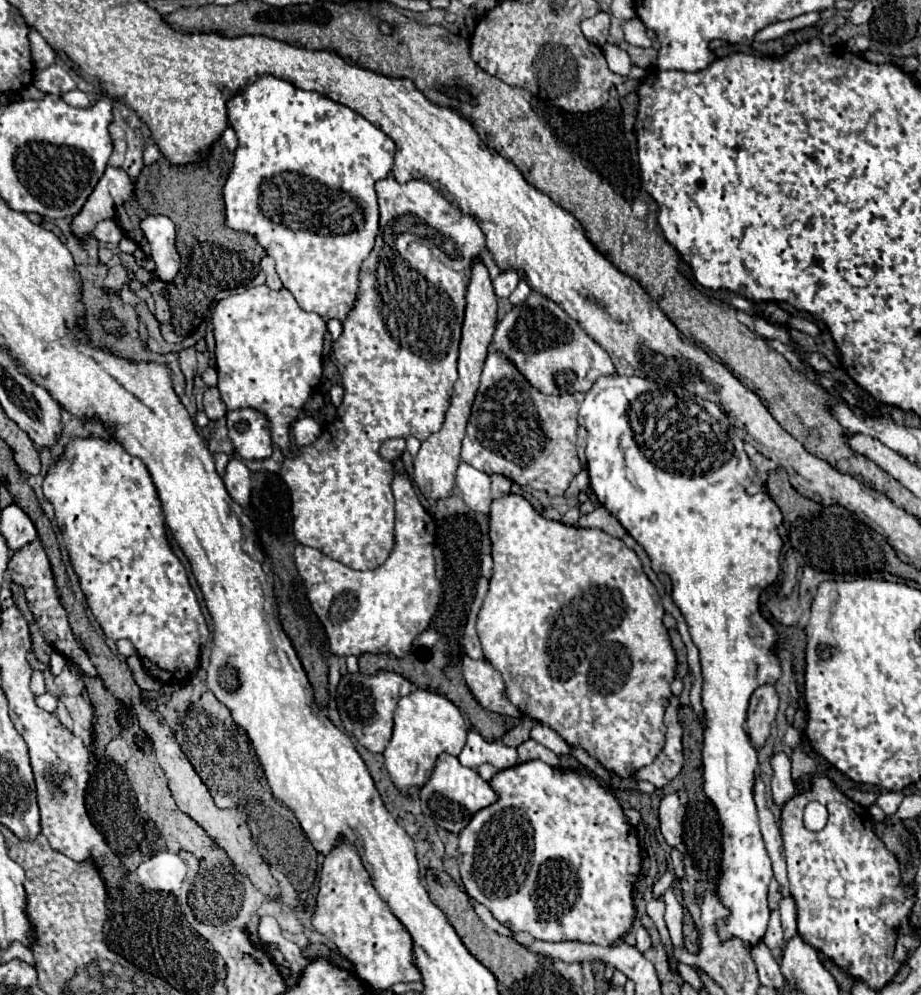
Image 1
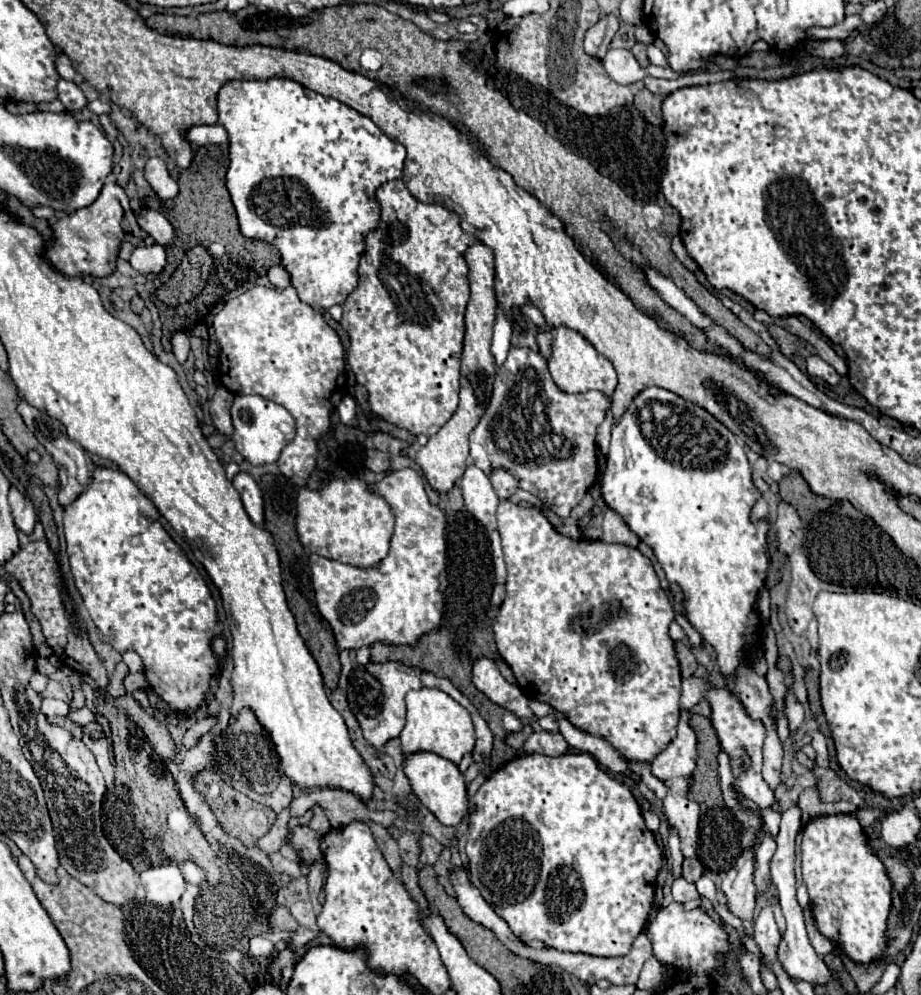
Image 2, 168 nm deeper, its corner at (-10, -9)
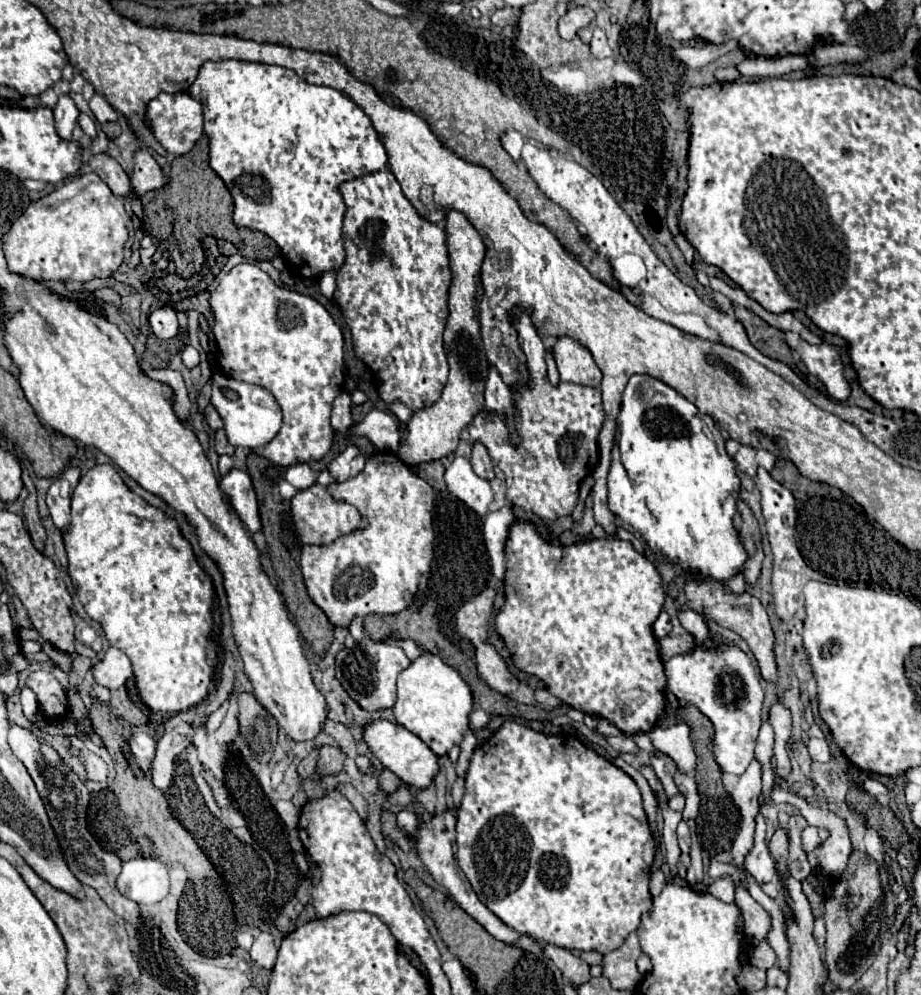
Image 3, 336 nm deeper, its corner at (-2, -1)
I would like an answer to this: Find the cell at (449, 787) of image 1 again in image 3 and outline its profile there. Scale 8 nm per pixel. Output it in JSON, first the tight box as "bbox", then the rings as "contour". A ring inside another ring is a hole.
{"bbox":[363,719,439,787],"contour":[[[375,719],[369,721],[363,727],[363,741],[367,743],[369,751],[383,763],[383,767],[391,769],[403,783],[413,785],[413,787],[429,787],[431,781],[435,779],[439,765],[437,765],[437,757],[435,753],[411,731],[407,731],[403,725],[399,723],[391,723],[385,719]]]}

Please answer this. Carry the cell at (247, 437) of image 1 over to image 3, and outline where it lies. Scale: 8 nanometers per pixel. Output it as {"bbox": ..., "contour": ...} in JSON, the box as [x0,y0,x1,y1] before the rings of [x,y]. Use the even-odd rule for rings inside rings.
{"bbox":[211,371,281,449],"contour":[[[217,371],[217,373],[213,373],[213,379],[211,379],[211,391],[213,391],[211,403],[225,423],[225,433],[227,433],[227,439],[231,445],[259,449],[277,435],[277,431],[281,427],[281,409],[275,403],[275,397],[267,389],[263,389],[259,385],[235,381]]]}

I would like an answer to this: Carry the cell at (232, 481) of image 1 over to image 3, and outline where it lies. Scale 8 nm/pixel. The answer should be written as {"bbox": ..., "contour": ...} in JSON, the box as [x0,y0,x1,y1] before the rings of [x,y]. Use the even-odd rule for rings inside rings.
{"bbox":[219,469,261,533],"contour":[[[231,469],[219,483],[221,491],[227,495],[233,511],[241,519],[241,523],[247,527],[249,533],[261,531],[261,519],[259,519],[259,507],[257,497],[251,485],[251,477],[241,469]]]}

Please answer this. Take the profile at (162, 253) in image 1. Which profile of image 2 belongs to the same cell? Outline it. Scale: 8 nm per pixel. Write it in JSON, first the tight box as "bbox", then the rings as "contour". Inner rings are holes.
{"bbox":[137,209,175,247],"contour":[[[143,209],[141,215],[137,217],[137,223],[141,225],[143,231],[147,231],[155,243],[163,247],[173,247],[175,245],[175,229],[173,225],[155,209]]]}

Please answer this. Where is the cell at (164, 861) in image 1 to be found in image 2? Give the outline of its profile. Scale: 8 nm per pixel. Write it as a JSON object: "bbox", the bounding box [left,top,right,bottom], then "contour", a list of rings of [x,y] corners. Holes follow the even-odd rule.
{"bbox":[141,865,185,905],"contour":[[[161,865],[161,867],[151,867],[143,871],[141,875],[141,885],[147,891],[147,901],[155,905],[171,905],[181,899],[185,893],[185,879],[179,871],[177,865]]]}

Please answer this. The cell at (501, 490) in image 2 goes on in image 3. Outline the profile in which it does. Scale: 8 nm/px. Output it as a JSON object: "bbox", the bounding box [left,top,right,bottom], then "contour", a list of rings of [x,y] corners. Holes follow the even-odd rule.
{"bbox":[471,441,493,479],"contour":[[[475,441],[473,447],[471,447],[471,465],[473,465],[473,471],[483,477],[483,479],[493,479],[493,461],[485,449],[485,445],[481,441]]]}

